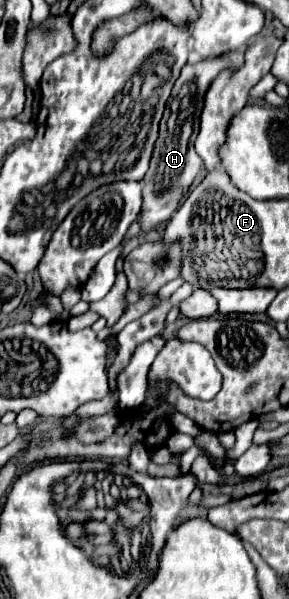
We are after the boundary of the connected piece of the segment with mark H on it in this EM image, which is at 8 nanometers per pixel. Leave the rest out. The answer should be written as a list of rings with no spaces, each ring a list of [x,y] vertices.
[[[230,51],[230,53],[218,55],[216,59],[200,59],[200,61],[192,61],[192,63],[184,65],[184,71],[180,73],[178,81],[174,83],[172,95],[168,97],[168,103],[166,103],[166,111],[164,111],[164,117],[162,117],[162,123],[160,123],[160,137],[158,137],[156,147],[154,147],[150,169],[148,169],[146,177],[142,179],[142,195],[144,195],[142,229],[144,231],[154,229],[156,223],[166,221],[166,219],[172,217],[172,213],[178,209],[180,201],[184,199],[188,187],[192,185],[192,181],[200,173],[200,165],[202,163],[200,163],[200,157],[198,157],[198,153],[194,149],[194,139],[198,135],[198,123],[200,123],[202,107],[204,107],[204,95],[206,95],[212,79],[216,79],[216,75],[220,75],[220,71],[238,71],[242,65],[244,65],[244,51]]]

